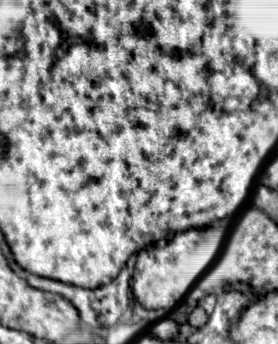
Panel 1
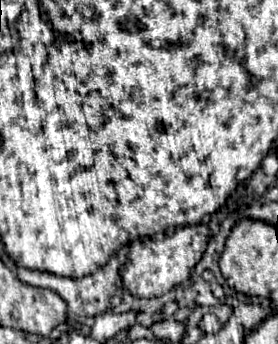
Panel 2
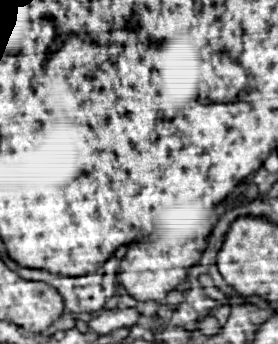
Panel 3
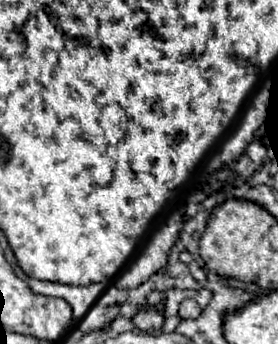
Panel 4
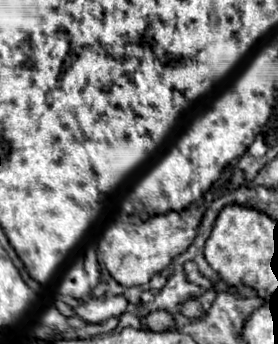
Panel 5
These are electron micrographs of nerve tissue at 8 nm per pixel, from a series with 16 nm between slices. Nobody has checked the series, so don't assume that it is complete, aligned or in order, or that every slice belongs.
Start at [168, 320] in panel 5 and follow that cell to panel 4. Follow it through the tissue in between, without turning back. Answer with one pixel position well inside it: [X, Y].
[145, 320]

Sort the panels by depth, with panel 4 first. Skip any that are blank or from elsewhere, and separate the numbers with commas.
4, 2, 1, 3, 5

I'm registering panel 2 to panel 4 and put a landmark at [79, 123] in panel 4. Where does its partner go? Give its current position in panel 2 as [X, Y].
[64, 112]

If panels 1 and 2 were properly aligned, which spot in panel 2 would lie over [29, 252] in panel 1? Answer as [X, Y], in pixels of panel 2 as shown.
[21, 242]

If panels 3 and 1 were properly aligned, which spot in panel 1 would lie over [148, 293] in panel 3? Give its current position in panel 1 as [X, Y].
[158, 301]

